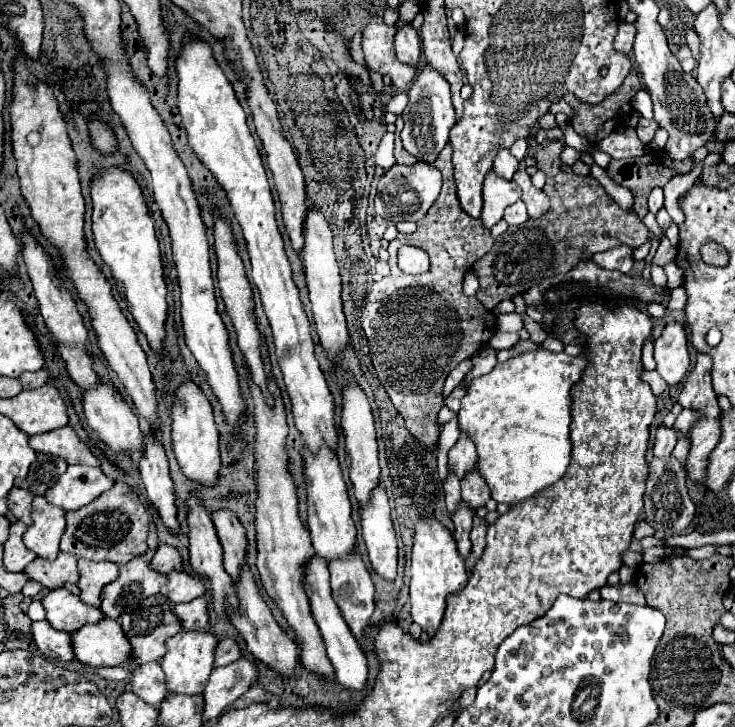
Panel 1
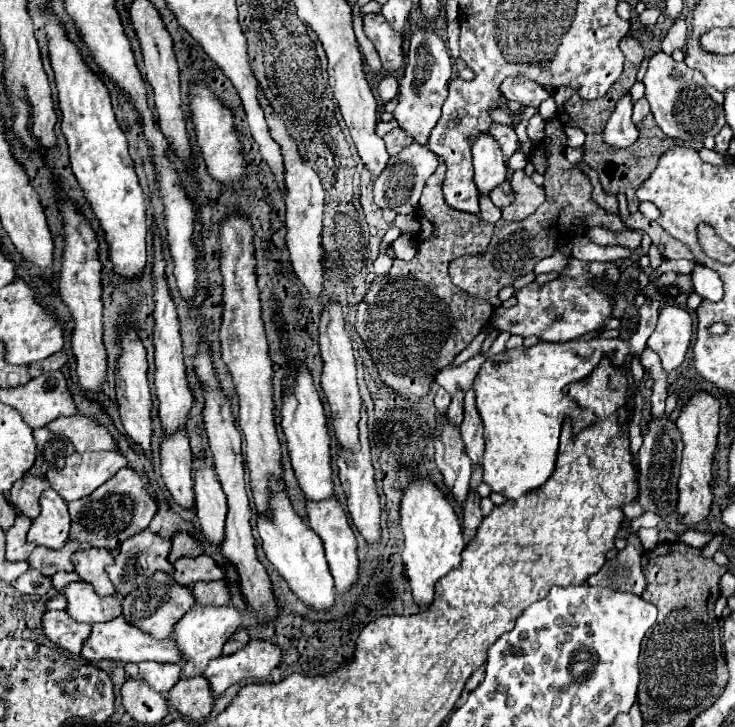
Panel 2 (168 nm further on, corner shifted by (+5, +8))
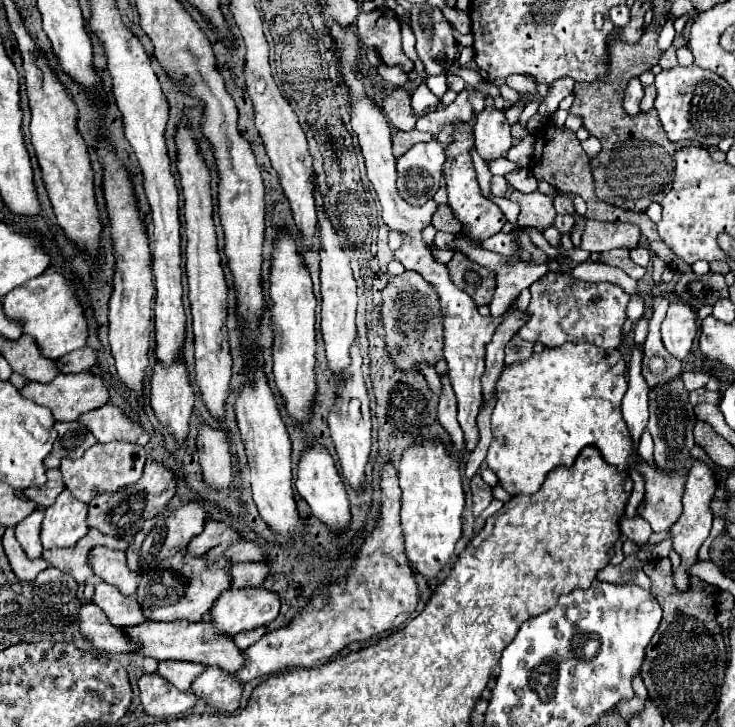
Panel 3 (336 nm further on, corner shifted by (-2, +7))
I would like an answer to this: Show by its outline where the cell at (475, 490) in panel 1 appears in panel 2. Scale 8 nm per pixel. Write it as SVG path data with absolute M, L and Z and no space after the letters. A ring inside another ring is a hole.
M469 388L465 392L465 418L461 424L461 436L467 448L467 454L473 464L481 462L483 452L485 452L485 442L483 442L483 422L475 406L475 392Z

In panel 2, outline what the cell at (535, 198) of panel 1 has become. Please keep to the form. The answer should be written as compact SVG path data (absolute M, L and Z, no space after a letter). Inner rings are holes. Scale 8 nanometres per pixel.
M521 170L513 172L509 184L515 194L515 202L501 208L503 220L519 222L519 220L531 216L545 202L545 190L541 186L533 184L533 180L529 176L525 176L525 172L521 172Z

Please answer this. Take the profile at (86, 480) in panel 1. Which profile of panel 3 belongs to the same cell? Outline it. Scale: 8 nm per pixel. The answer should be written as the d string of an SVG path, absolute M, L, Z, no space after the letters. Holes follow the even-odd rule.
M112 441L112 443L106 443L106 445L96 443L76 461L62 459L60 471L62 471L62 477L64 477L64 485L72 491L72 495L82 503L90 503L100 493L118 491L122 487L136 483L142 477L144 463L146 463L144 447L134 445L134 443Z

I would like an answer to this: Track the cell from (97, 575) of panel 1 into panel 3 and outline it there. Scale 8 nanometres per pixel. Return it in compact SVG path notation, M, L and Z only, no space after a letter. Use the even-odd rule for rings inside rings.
M94 547L88 555L88 563L104 583L110 583L120 589L122 595L134 595L136 593L136 573L128 569L126 565L126 553L124 551L112 551L106 547Z

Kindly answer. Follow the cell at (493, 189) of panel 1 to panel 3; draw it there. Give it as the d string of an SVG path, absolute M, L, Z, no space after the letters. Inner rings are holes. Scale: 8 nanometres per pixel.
M486 107L476 117L474 125L476 151L484 161L494 161L498 157L506 157L512 147L510 125L506 125L506 117L496 107Z

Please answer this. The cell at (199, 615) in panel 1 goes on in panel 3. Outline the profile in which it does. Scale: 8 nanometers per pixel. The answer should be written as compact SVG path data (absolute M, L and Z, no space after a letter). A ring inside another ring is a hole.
M234 563L228 569L230 589L260 587L266 575L268 575L268 567L264 563Z

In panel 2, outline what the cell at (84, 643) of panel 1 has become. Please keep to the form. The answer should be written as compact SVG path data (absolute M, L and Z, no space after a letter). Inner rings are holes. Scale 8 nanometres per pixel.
M123 616L103 622L103 624L93 624L91 636L87 638L87 642L83 644L83 652L81 656L85 660L119 660L119 662L179 662L179 650L175 640L167 638L167 640L155 640L153 636L149 636L147 632L133 628L131 624L127 624L127 620L123 620Z

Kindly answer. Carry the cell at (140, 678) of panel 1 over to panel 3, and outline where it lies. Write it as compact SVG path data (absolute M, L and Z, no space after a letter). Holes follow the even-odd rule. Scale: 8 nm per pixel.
M160 661L158 663L158 675L164 677L170 685L174 685L180 691L190 689L192 679L198 677L204 669L206 669L204 665L194 665L194 663L184 663L184 661Z

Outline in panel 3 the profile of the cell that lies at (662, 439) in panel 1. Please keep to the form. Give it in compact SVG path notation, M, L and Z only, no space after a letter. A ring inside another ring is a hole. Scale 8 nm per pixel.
M656 297L652 303L652 309L654 309L654 315L650 319L650 333L644 343L642 375L652 389L660 389L660 387L668 385L670 381L678 379L682 367L680 367L678 359L670 357L670 353L666 353L666 349L660 341L660 323L666 317L668 299Z

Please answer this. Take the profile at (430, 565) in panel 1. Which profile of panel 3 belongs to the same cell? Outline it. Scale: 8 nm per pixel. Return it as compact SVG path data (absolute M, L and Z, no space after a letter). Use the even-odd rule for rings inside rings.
M426 441L412 445L404 451L400 467L400 489L402 489L402 531L406 541L406 555L420 575L436 579L454 555L456 543L462 537L462 511L464 491L458 471L458 461L452 459L438 441Z

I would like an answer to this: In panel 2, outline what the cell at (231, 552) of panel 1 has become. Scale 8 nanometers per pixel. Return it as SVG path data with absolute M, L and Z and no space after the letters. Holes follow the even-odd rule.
M205 466L195 472L195 508L203 536L209 542L221 544L225 538L225 516L227 500L221 490L221 484L215 476L213 466Z

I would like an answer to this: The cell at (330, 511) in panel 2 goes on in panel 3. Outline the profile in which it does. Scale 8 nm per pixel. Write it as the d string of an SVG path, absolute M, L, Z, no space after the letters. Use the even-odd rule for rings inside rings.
M312 443L308 449L304 449L298 465L298 477L296 477L296 489L302 495L302 499L310 505L312 515L324 523L324 527L338 535L348 529L350 525L350 503L346 495L346 487L342 483L342 477L336 471L334 459L328 455L328 451L322 445Z

